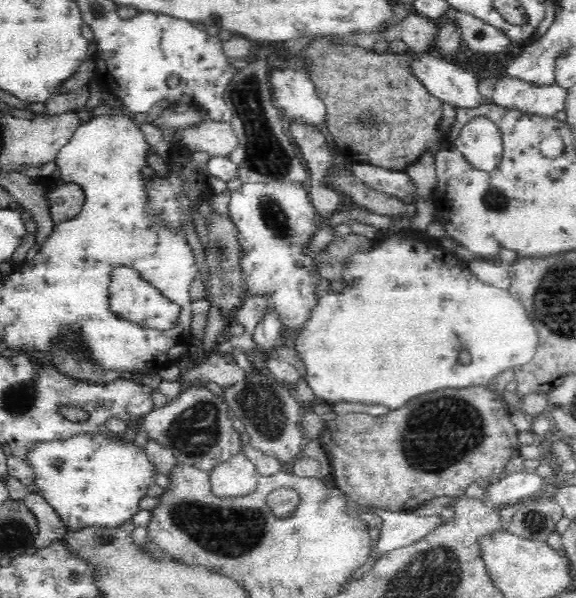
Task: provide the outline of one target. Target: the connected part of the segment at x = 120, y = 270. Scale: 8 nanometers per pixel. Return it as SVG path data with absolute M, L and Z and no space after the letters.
M120 265L111 271L111 287L109 287L109 305L111 311L117 313L117 317L128 322L139 323L141 327L153 327L157 330L167 330L176 324L181 307L177 303L171 303L159 290L151 287L151 284L141 281L141 274L133 271L133 267Z

